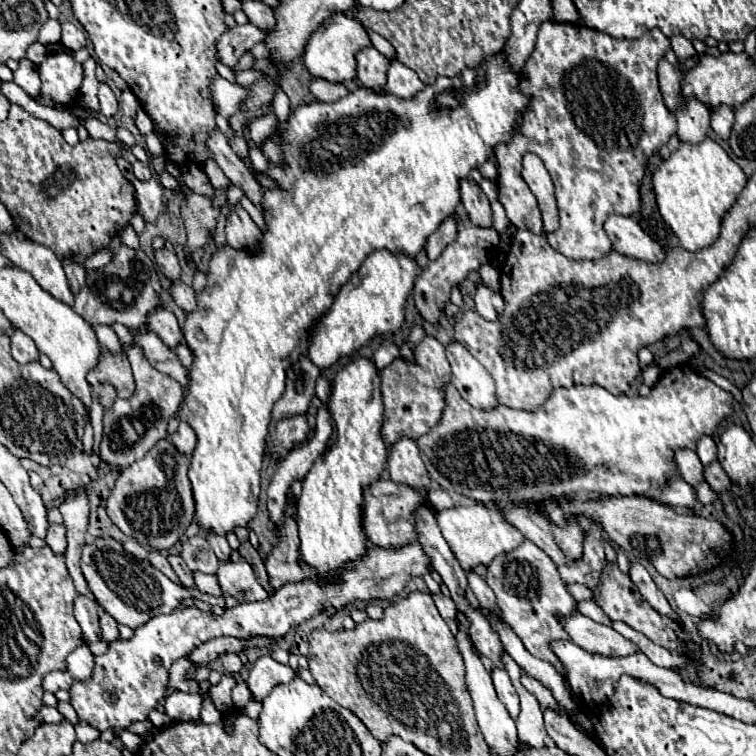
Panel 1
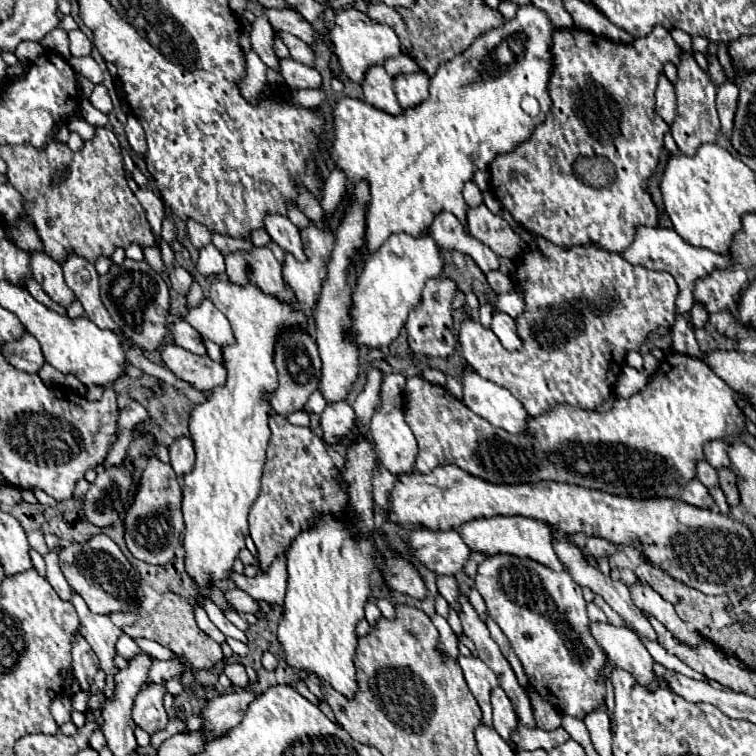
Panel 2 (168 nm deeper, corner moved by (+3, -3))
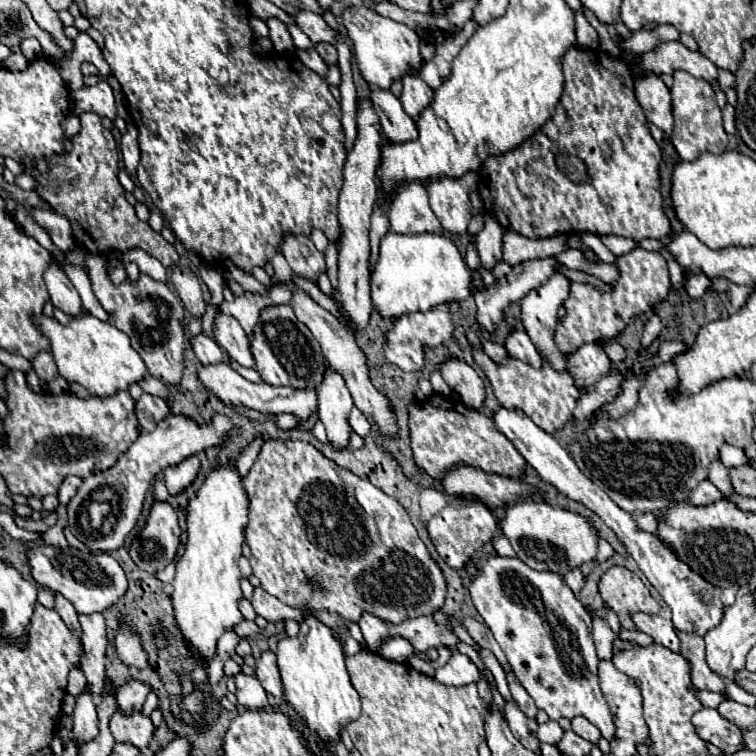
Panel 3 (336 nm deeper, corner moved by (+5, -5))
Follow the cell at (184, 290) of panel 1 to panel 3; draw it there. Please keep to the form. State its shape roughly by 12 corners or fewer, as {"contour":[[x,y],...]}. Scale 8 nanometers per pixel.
{"contour":[[220,314],[212,338],[244,368],[254,368],[248,336]]}

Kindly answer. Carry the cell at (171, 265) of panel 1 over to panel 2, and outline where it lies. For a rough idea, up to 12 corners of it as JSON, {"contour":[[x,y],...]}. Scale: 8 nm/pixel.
{"contour":[[184,268],[170,270],[170,286],[186,296],[192,280]]}

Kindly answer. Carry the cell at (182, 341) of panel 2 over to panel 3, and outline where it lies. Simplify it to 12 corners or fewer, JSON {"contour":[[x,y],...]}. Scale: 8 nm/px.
{"contour":[[204,334],[190,340],[198,360],[206,364],[224,362],[220,346]]}

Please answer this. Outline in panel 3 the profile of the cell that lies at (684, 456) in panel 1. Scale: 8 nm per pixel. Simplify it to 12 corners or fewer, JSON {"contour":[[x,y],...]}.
{"contour":[[720,460],[710,464],[710,480],[724,496],[732,496],[730,474]]}

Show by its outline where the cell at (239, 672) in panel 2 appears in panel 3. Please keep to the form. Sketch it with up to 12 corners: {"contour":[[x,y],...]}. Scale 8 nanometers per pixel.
{"contour":[[248,674],[234,676],[238,704],[268,708],[262,684]]}

